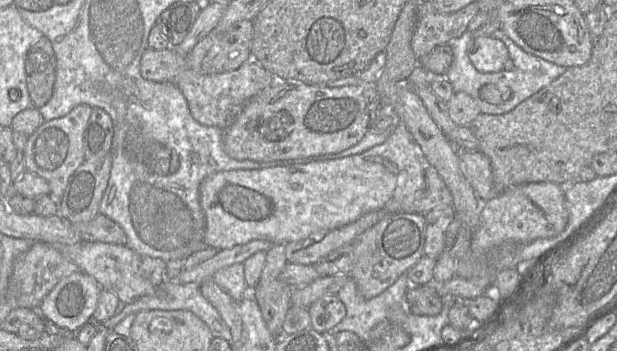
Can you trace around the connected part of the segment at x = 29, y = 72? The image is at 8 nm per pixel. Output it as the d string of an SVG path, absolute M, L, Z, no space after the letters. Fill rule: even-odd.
M42 36L28 51L25 60L26 82L33 106L45 105L53 94L56 55L51 41Z

